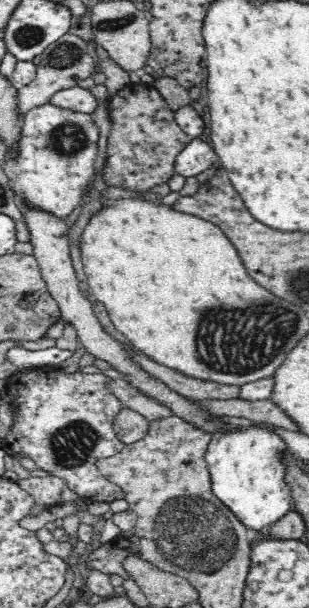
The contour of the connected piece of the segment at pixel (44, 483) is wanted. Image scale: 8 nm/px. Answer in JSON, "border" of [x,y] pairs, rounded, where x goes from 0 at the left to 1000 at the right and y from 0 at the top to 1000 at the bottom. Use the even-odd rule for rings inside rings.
{"border":[[[165,781],[152,786],[104,786],[55,793],[71,804],[107,816],[120,842],[129,836],[165,834],[201,826],[194,809],[214,803],[201,788]]]}

